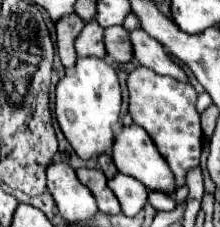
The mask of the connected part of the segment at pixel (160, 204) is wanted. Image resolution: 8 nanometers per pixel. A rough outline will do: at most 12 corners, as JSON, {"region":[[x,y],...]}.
{"region":[[149,192],[155,210],[173,210],[173,196]]}

